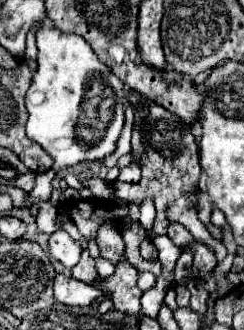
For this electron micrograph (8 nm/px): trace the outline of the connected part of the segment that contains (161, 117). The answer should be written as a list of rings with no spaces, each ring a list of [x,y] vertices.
[[[156,103],[148,105],[148,115],[142,121],[142,179],[136,185],[130,183],[114,183],[114,195],[120,201],[136,203],[144,197],[150,197],[156,205],[156,217],[154,219],[153,233],[155,235],[165,235],[168,229],[168,219],[166,219],[166,205],[180,197],[180,195],[192,195],[200,183],[200,161],[198,161],[198,149],[194,143],[194,137],[190,133],[190,127],[182,123],[176,115],[170,115],[164,107],[158,107]]]

